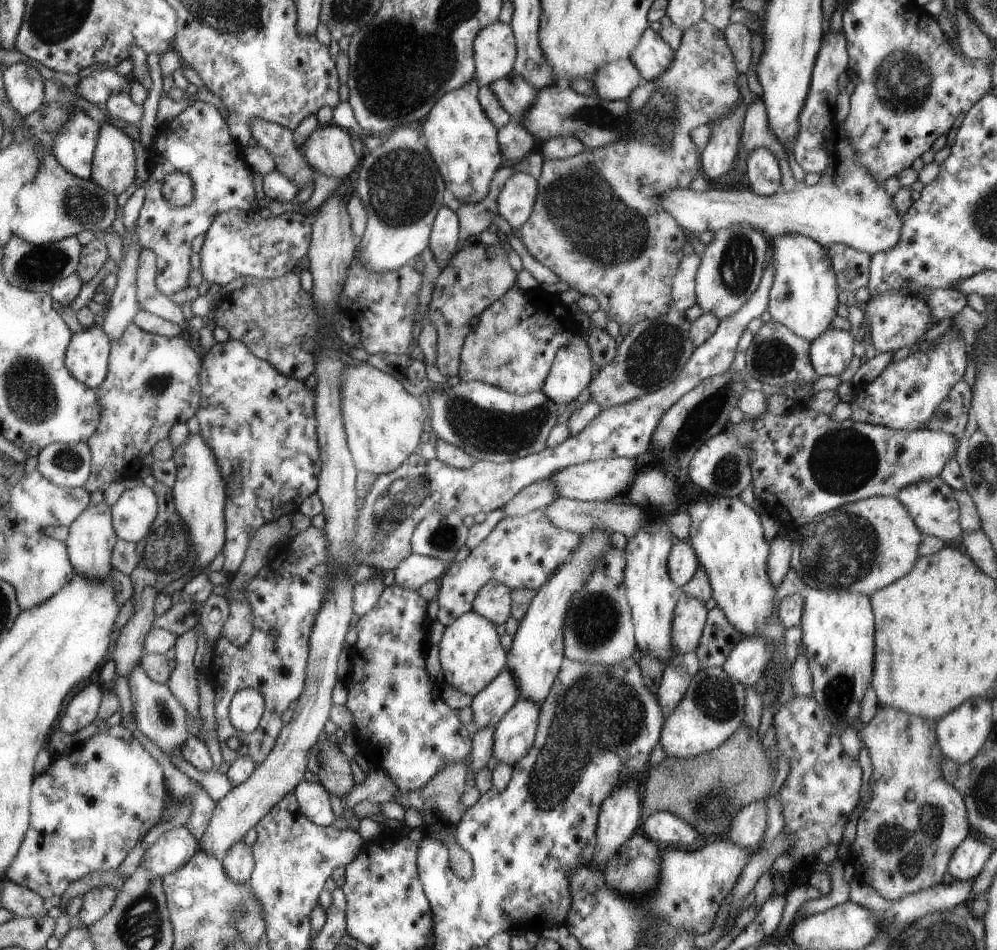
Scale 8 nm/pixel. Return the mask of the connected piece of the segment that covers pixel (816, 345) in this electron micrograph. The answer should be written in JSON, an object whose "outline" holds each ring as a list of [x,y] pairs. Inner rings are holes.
{"outline":[[[830,329],[820,339],[812,342],[809,353],[812,366],[818,376],[840,376],[848,366],[852,352],[856,330]]]}

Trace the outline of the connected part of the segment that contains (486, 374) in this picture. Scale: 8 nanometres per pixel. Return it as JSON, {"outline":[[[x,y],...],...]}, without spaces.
{"outline":[[[514,284],[514,288],[510,288],[501,299],[477,317],[478,323],[472,326],[465,339],[464,350],[461,351],[459,378],[462,381],[480,381],[506,389],[516,396],[540,390],[545,386],[551,371],[554,354],[564,348],[576,334],[585,336],[589,341],[596,368],[604,368],[617,358],[616,342],[610,338],[606,329],[591,325],[586,331],[583,330],[576,318],[568,316],[568,310],[562,304],[552,304],[552,300],[538,304],[536,290],[522,290],[518,284]]]}

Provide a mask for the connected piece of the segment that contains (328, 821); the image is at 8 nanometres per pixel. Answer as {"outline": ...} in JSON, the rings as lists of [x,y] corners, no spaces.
{"outline":[[[302,779],[293,792],[294,796],[297,796],[303,812],[314,824],[318,824],[322,828],[333,826],[336,816],[330,805],[330,793],[322,783]]]}

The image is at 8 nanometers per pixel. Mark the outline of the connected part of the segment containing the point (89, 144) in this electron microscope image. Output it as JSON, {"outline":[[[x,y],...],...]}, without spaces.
{"outline":[[[85,110],[76,112],[73,120],[58,132],[56,156],[66,169],[83,179],[92,179],[102,124],[88,116]]]}

